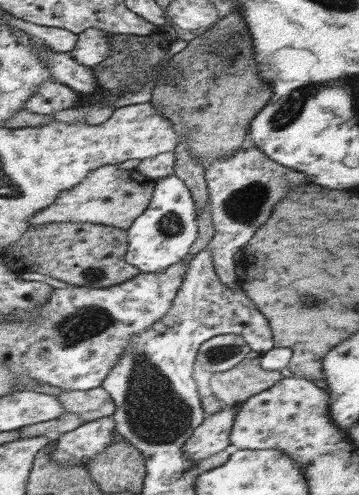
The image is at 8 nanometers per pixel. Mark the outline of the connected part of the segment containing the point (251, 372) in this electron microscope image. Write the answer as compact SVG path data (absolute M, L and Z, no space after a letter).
M251 352L242 363L224 372L214 372L210 380L212 395L225 404L238 406L283 380L282 372L262 366L262 355Z

